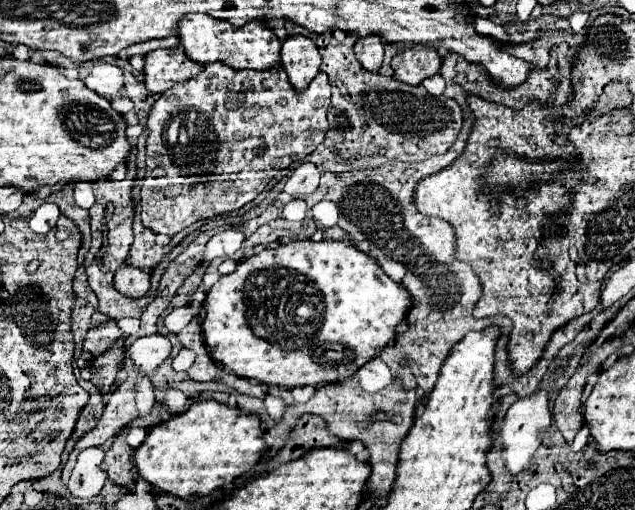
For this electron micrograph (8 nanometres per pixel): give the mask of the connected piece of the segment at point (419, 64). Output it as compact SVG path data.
M411 46L411 50L401 50L391 62L397 80L407 84L421 84L425 78L433 76L441 68L441 58L431 46Z

